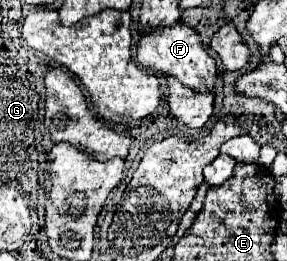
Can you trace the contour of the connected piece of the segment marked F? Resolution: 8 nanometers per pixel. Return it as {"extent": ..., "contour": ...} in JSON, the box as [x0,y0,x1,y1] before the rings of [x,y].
{"extent":[136,22,216,90],"contour":[[[176,22],[172,26],[154,28],[154,30],[146,32],[140,38],[136,50],[138,50],[136,60],[144,68],[152,68],[152,70],[158,70],[158,72],[164,72],[164,74],[172,74],[188,88],[212,90],[214,84],[216,84],[216,64],[214,64],[214,60],[208,56],[206,48],[202,46],[198,32],[184,22]]]}

